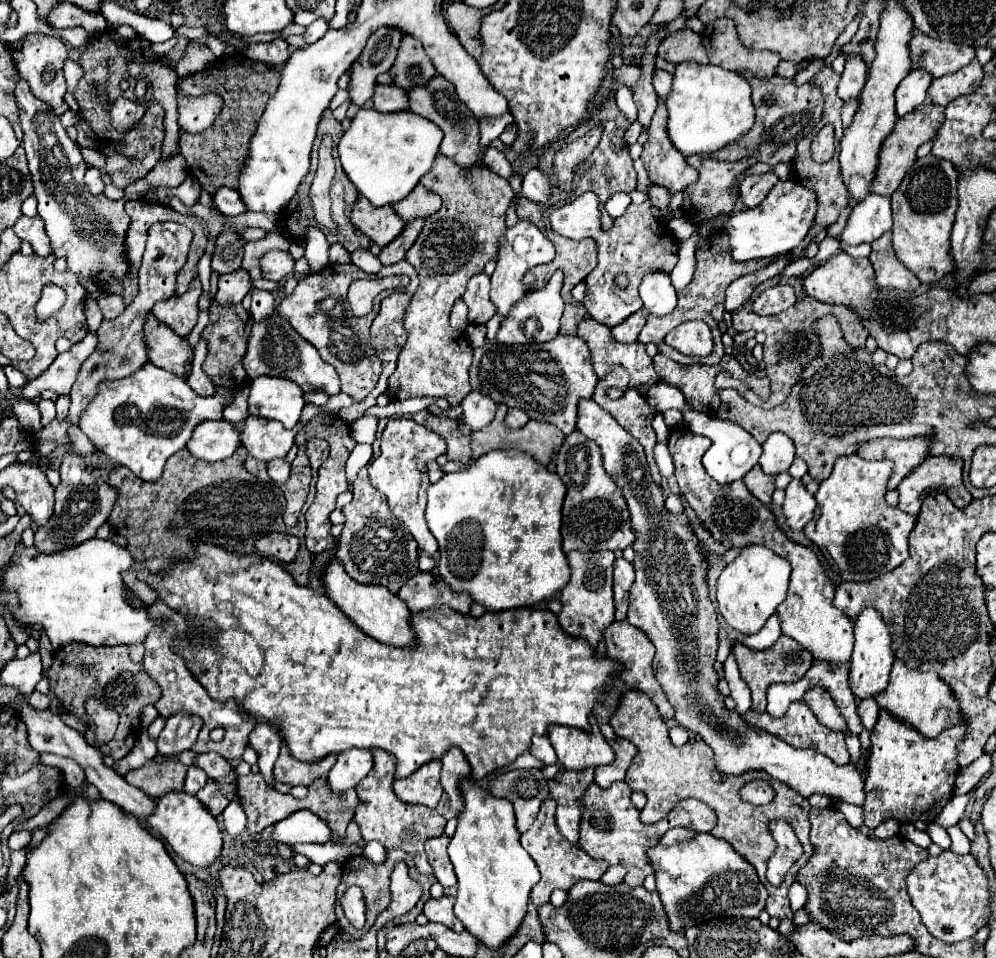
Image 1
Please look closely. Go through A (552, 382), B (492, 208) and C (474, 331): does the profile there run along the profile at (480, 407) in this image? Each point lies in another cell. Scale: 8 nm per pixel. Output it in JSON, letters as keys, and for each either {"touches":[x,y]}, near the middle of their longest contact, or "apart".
{"A":{"touches":[485,395]},"B":{"touches":[464,396]},"C":"apart"}

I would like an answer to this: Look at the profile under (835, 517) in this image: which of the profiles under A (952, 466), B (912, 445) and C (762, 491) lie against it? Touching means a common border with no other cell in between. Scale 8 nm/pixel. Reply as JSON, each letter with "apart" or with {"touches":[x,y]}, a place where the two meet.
{"A":{"touches":[906,512]},"B":{"touches":[879,459]},"C":"apart"}

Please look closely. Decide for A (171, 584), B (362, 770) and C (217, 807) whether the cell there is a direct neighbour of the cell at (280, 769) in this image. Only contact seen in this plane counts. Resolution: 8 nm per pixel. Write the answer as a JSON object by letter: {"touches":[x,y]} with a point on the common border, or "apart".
{"A":{"touches":[303,761]},"B":{"touches":[332,766]},"C":"apart"}

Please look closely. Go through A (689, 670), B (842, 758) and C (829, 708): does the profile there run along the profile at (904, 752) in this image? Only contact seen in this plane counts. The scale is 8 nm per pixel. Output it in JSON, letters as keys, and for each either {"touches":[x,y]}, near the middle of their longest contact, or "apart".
{"A":{"touches":[864,792]},"B":"apart","C":"apart"}

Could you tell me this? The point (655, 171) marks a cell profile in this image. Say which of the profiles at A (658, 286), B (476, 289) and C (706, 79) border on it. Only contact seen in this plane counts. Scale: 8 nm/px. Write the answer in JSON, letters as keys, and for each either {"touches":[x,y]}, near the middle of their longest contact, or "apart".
{"A":"apart","B":"apart","C":{"touches":[667,132]}}

